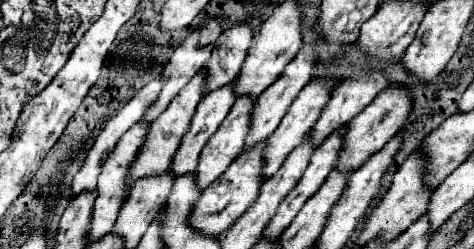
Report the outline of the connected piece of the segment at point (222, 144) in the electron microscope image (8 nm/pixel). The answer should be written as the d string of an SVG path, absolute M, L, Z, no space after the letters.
M237 98L231 112L219 126L217 134L209 138L205 148L201 150L199 164L193 172L197 180L197 188L205 190L209 182L219 178L219 174L237 158L241 146L245 144L245 134L249 132L249 110L253 108L251 98Z

